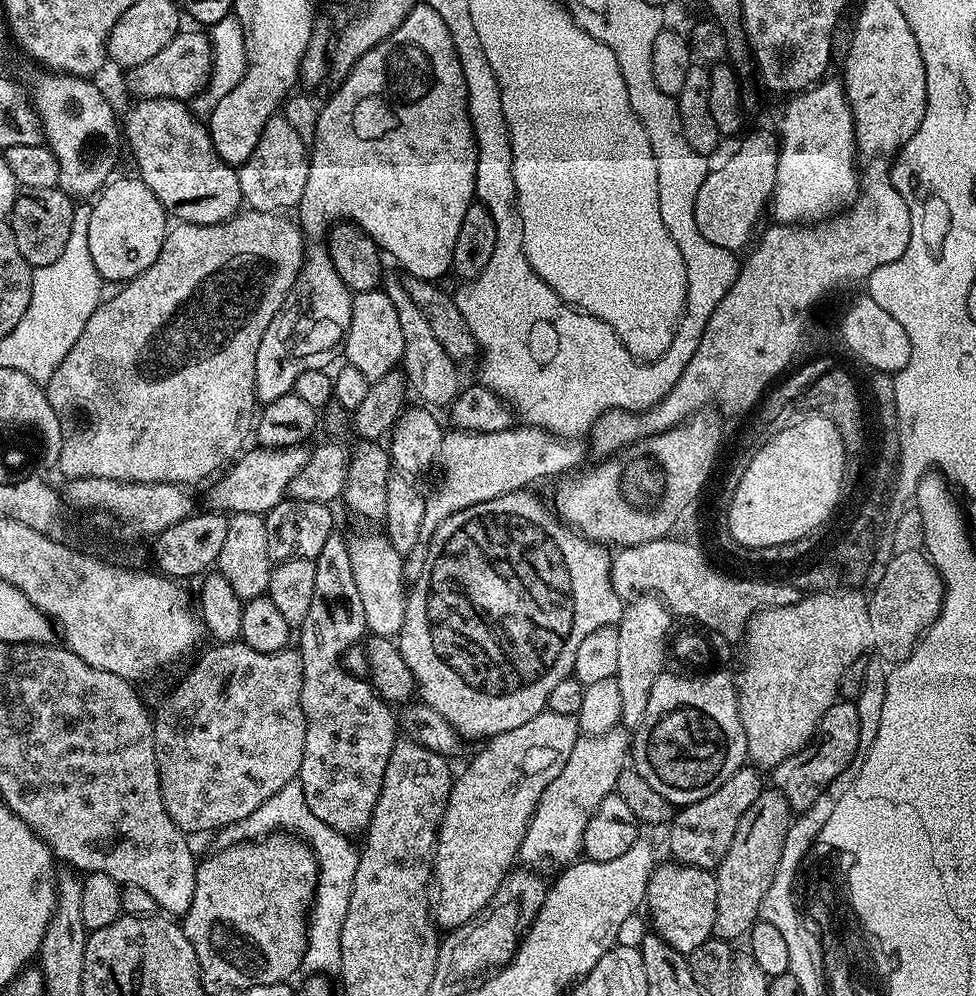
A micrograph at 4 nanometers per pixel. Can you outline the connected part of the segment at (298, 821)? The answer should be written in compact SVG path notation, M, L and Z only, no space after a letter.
M294 779L286 786L282 786L282 790L278 790L278 794L270 794L270 798L266 798L266 802L262 802L262 806L258 806L258 810L254 810L254 814L246 814L246 818L242 818L236 824L230 824L227 828L219 829L215 836L218 842L217 845L220 848L228 848L231 844L242 844L246 840L263 838L275 833L277 830L287 830L289 833L298 835L299 839L307 844L315 854L318 871L316 895L313 897L313 904L308 916L308 942L307 950L304 952L303 967L305 969L308 968L310 970L309 973L312 974L328 974L328 971L331 969L332 971L337 969L341 962L342 925L346 918L346 912L349 910L350 894L353 892L359 853L355 850L355 847L352 848L352 842L349 840L349 837L313 819L310 814L310 808L306 804L306 794L302 794L302 786L299 779Z

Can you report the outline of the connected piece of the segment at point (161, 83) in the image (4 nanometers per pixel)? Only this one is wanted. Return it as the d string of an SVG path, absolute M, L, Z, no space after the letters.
M181 30L163 50L158 50L154 58L142 62L142 66L127 69L124 84L133 92L133 97L170 98L171 100L191 101L208 87L212 76L212 41L200 32Z

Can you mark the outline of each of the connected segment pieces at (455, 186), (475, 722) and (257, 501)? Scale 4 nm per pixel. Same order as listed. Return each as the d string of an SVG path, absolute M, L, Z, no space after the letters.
M417 2L414 10L410 10L410 14L406 14L406 18L402 22L402 26L398 26L398 30L394 30L394 34L390 34L390 38L386 38L378 46L374 46L374 50L370 50L364 55L354 66L354 70L350 70L348 75L341 84L335 89L336 93L329 98L328 101L323 101L320 117L318 118L318 126L316 127L316 137L310 141L310 159L308 162L308 177L306 178L306 190L302 190L302 198L298 205L298 213L300 212L300 220L298 219L298 227L305 237L312 238L316 228L321 230L327 229L333 222L351 222L358 225L362 230L366 230L366 234L370 234L370 238L376 240L376 245L385 253L388 252L405 268L405 273L408 276L413 276L419 280L439 281L439 276L449 275L452 267L452 255L454 254L454 241L458 239L458 230L462 227L462 218L466 218L466 210L474 202L476 194L476 139L472 133L472 123L468 117L468 91L466 90L466 78L462 74L462 66L460 59L456 53L454 46L454 38L450 38L450 30L446 30L446 22L442 22L442 18L438 14L438 10L434 10L426 2Z
M521 490L511 492L502 498L494 498L490 502L482 502L478 506L470 506L446 518L446 522L432 531L432 536L426 541L428 552L423 553L424 564L420 567L420 575L415 577L413 586L407 593L408 605L406 618L398 637L398 647L402 658L409 667L415 680L418 696L423 703L428 704L438 714L446 718L450 726L464 738L469 736L484 736L491 738L506 730L514 730L514 726L522 726L522 722L530 722L538 713L548 707L548 695L558 682L572 676L574 654L578 654L578 646L586 634L594 634L594 630L607 628L613 622L619 621L624 614L625 605L621 597L612 588L610 571L610 556L601 545L593 544L591 540L572 531L565 526L551 511L548 512L531 496L531 491Z
M256 446L253 452L247 452L245 451L223 473L225 476L209 490L207 504L209 509L219 510L225 514L238 512L266 514L274 506L278 506L280 500L288 496L288 487L290 482L294 482L294 474L298 474L298 470L302 470L302 466L306 466L309 449L304 446L295 448Z

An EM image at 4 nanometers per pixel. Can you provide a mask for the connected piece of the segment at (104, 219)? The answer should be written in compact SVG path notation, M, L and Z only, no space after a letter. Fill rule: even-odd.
M113 179L95 197L91 210L88 227L90 258L94 258L94 266L98 268L101 281L133 280L155 262L164 245L170 220L158 198L154 198L154 194L144 185L143 180Z

